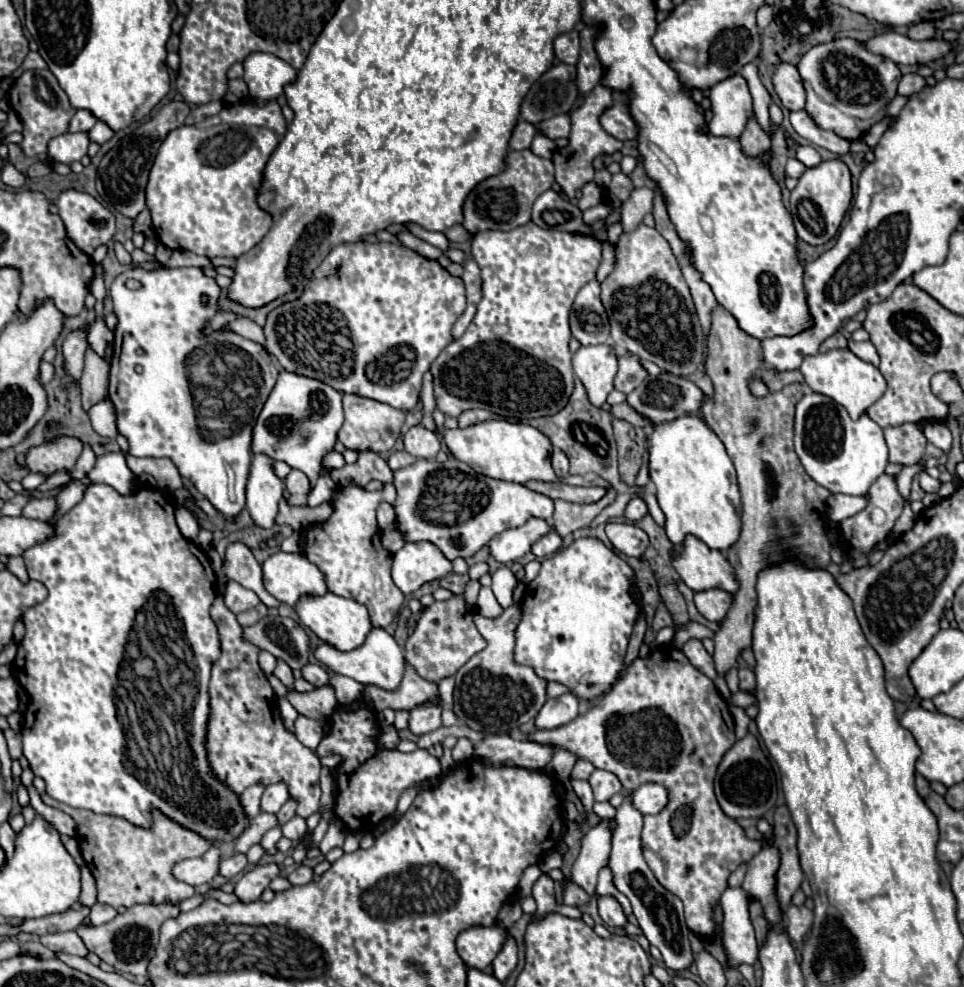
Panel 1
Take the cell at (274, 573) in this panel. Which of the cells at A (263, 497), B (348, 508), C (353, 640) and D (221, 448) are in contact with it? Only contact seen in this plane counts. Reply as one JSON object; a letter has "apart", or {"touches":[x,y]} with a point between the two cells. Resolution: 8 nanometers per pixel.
{"A":"apart","B":{"touches":[317,569]},"C":{"touches":[309,594]},"D":"apart"}

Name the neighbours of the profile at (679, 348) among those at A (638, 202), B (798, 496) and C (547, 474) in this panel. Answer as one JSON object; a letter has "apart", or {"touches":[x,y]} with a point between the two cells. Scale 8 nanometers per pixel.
{"A":{"touches":[632,229]},"B":{"touches":[704,351]},"C":"apart"}

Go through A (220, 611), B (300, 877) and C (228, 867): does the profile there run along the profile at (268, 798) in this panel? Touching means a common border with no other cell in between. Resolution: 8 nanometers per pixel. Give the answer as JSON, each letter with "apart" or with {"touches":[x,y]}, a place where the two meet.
{"A":{"touches":[285,785]},"B":"apart","C":"apart"}

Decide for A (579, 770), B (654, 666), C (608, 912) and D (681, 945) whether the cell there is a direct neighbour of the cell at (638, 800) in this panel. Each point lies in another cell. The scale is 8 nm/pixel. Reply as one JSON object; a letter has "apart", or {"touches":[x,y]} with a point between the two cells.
{"A":"apart","B":{"touches":[659,785]},"C":"apart","D":{"touches":[633,805]}}

